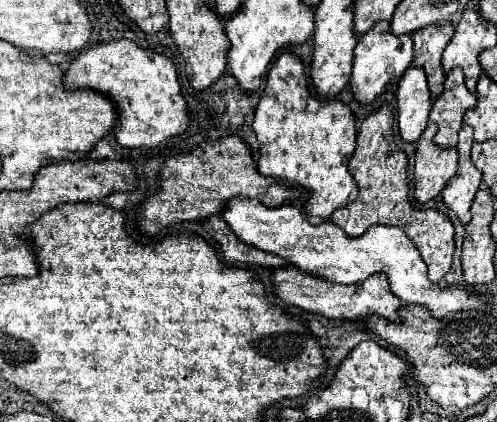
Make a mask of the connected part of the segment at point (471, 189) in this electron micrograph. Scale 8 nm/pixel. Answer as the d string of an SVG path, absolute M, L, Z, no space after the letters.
M463 126L459 132L459 144L457 144L459 170L457 170L455 178L451 178L451 182L441 192L445 206L457 214L457 218L463 226L467 226L471 220L469 208L481 186L481 174L479 174L479 170L475 170L471 166L471 156L469 156L471 144L473 144L471 126Z

